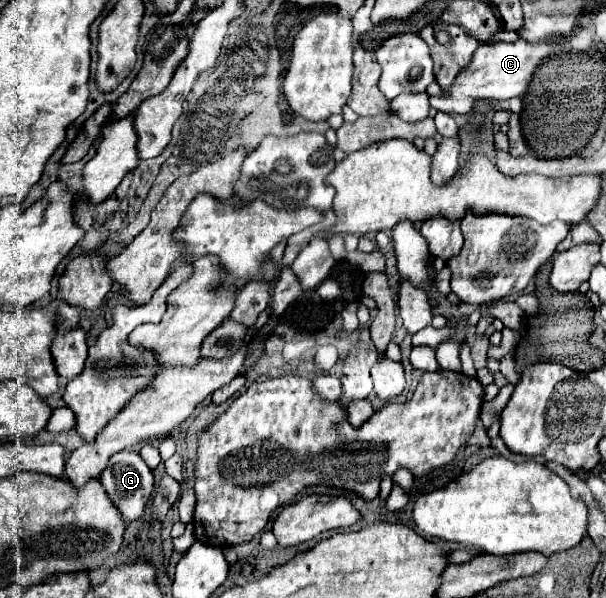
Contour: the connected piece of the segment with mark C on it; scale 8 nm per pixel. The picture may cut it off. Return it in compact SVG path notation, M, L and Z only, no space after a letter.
M578 31L564 43L528 43L524 39L518 39L513 43L494 43L494 45L486 45L482 43L474 57L470 59L470 63L458 73L456 81L448 87L448 89L442 89L442 95L434 95L429 98L430 105L438 111L444 111L444 113L458 113L458 115L464 115L464 113L470 113L472 105L478 101L478 99L498 99L498 101L506 101L506 99L512 99L512 97L522 97L526 93L526 87L536 71L536 67L550 55L550 53L556 53L556 51L576 51L578 49Z

